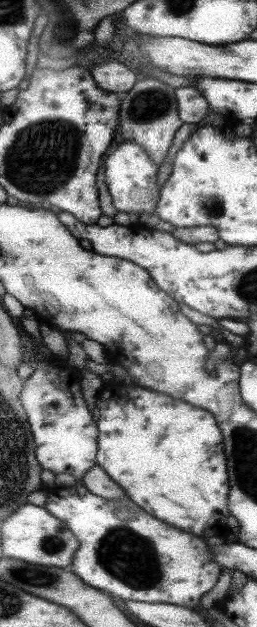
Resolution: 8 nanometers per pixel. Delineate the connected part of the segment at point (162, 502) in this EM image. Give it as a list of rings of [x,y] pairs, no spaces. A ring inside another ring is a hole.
[[[117,387],[107,401],[103,401],[101,393],[97,407],[99,451],[96,464],[121,487],[129,502],[185,533],[193,533],[199,537],[221,535],[230,515],[227,509],[229,479],[223,453],[223,435],[217,427],[215,416],[205,409],[197,409],[183,401],[175,401],[167,395],[145,391],[139,387]]]

